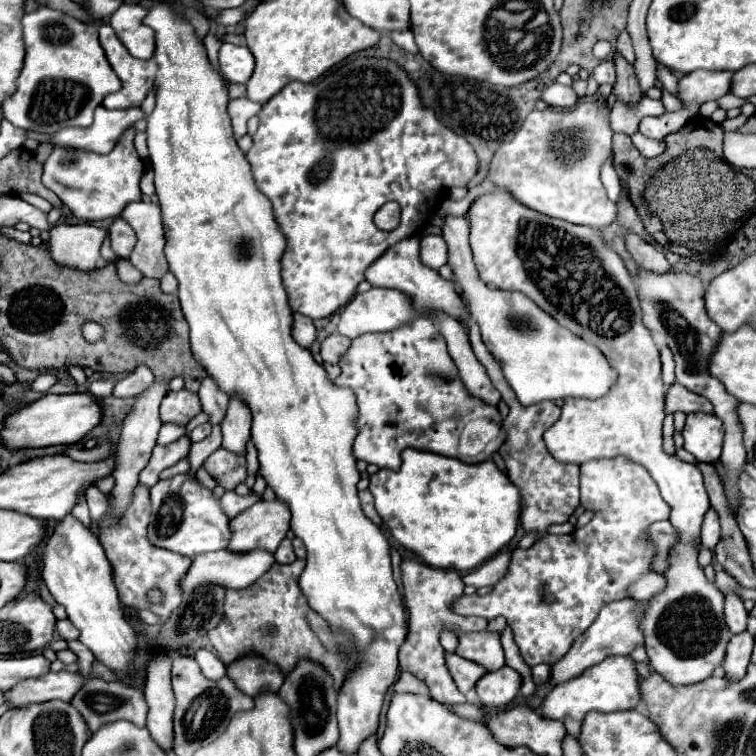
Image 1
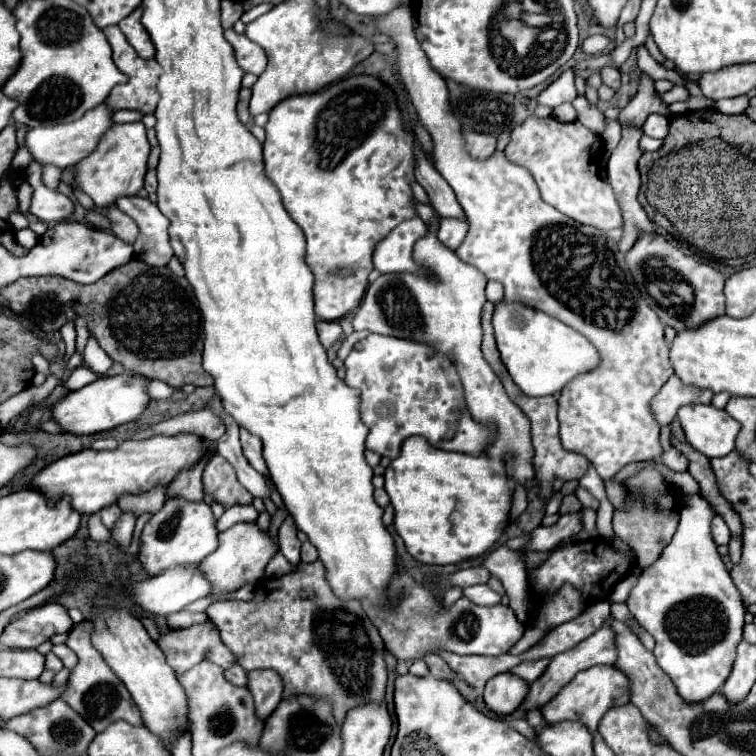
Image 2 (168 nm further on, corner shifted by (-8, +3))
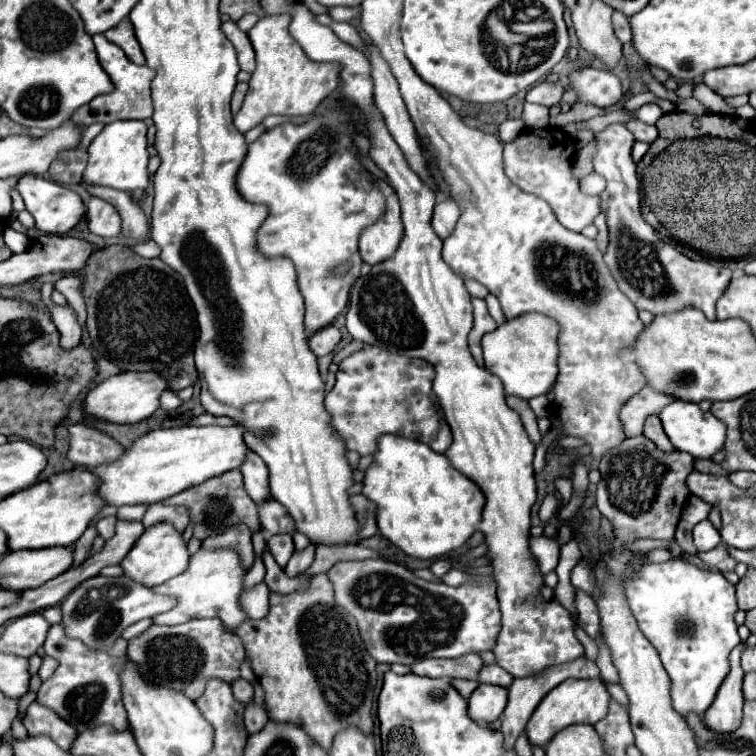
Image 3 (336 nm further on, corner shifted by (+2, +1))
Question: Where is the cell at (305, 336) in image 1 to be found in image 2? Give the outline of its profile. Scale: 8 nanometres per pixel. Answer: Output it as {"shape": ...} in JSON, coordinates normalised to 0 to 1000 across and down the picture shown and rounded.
{"shape":[[[419,426],[419,442],[427,460],[438,460],[451,447],[451,431],[446,426]]]}

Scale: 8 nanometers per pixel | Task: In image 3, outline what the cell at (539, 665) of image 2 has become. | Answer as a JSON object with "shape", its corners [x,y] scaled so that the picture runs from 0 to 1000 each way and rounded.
{"shape":[[[644,878],[634,889],[634,902],[644,902],[644,905],[657,905],[657,907],[673,910],[673,905],[679,902],[679,894],[673,894],[673,889],[668,889],[657,878]]]}

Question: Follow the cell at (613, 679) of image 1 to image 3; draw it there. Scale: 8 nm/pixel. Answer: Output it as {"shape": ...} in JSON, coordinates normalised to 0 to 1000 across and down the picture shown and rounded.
{"shape":[[[747,899],[742,902],[737,910],[731,910],[721,926],[716,926],[713,937],[708,937],[700,958],[697,958],[697,976],[702,984],[708,987],[721,987],[726,981],[726,976],[734,974],[734,968],[739,968],[742,963],[753,960],[753,958],[787,958],[792,955],[803,937],[806,937],[806,915],[803,907],[795,899]]]}

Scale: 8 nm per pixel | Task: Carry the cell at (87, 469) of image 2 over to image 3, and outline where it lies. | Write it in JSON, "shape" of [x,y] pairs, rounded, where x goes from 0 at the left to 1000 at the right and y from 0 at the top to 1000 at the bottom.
{"shape":[[[239,563],[202,569],[181,579],[160,608],[107,622],[120,624],[131,635],[128,656],[144,669],[202,667],[300,622],[316,619],[327,598],[319,574],[319,563]]]}

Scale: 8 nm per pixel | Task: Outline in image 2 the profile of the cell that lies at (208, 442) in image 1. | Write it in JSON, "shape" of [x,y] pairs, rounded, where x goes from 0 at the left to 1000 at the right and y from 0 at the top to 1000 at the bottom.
{"shape":[[[258,616],[258,622],[247,622],[247,627],[237,627],[231,638],[221,646],[221,659],[242,659],[250,664],[266,664],[269,661],[269,643],[266,643],[266,627],[269,616]]]}

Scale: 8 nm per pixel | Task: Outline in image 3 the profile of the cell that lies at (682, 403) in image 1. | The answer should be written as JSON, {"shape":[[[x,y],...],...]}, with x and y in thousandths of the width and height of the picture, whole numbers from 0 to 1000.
{"shape":[[[853,511],[845,521],[840,521],[821,542],[821,558],[829,577],[848,577],[853,556],[858,550],[872,550],[874,542],[896,529],[880,519],[864,519],[864,513]]]}

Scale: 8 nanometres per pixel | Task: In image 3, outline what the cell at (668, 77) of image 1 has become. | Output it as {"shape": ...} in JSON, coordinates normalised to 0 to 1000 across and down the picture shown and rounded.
{"shape":[[[835,159],[829,161],[829,169],[837,175],[840,185],[848,185],[848,188],[864,188],[869,183],[869,169],[861,167],[861,164],[853,164],[848,159]]]}

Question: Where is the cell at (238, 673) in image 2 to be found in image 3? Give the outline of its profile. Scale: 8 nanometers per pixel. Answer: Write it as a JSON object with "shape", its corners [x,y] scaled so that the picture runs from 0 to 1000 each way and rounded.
{"shape":[[[313,897],[313,899],[306,905],[306,913],[308,913],[311,923],[313,923],[316,929],[321,929],[321,931],[327,931],[327,929],[335,923],[335,907],[332,907],[327,899],[321,899],[321,897]]]}

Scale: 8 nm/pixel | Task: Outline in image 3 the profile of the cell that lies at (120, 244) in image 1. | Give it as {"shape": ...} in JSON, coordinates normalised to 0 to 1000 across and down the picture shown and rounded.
{"shape":[[[120,262],[118,275],[115,275],[115,286],[118,286],[118,304],[123,310],[136,312],[136,315],[157,312],[160,288],[147,270],[139,270],[139,265]]]}

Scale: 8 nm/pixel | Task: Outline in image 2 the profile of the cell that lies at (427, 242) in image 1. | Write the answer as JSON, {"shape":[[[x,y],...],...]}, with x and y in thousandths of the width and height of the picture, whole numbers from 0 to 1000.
{"shape":[[[583,288],[578,315],[597,331],[607,328],[607,320],[618,312],[618,294],[610,288]]]}

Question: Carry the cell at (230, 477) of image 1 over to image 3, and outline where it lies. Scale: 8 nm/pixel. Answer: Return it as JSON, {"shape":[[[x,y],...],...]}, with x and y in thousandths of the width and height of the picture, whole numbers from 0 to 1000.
{"shape":[[[316,622],[313,624],[298,624],[298,630],[284,630],[284,632],[276,632],[266,640],[255,643],[255,646],[247,646],[245,651],[218,661],[218,667],[239,667],[239,669],[250,672],[253,688],[258,690],[258,709],[266,714],[279,709],[279,706],[292,704],[292,698],[298,698],[303,693],[313,693],[313,690],[324,690],[332,701],[337,701],[343,696],[340,669],[329,659],[329,653],[324,651],[321,630]]]}

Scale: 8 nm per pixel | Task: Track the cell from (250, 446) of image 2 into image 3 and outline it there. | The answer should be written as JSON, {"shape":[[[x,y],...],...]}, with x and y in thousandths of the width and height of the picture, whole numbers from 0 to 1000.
{"shape":[[[329,598],[329,608],[324,608],[316,622],[324,635],[324,648],[337,664],[356,659],[356,624],[351,611],[337,598]]]}

